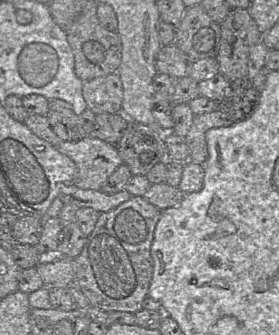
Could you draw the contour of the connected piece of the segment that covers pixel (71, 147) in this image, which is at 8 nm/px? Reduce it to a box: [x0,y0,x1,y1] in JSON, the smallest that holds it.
[57,137,123,191]

